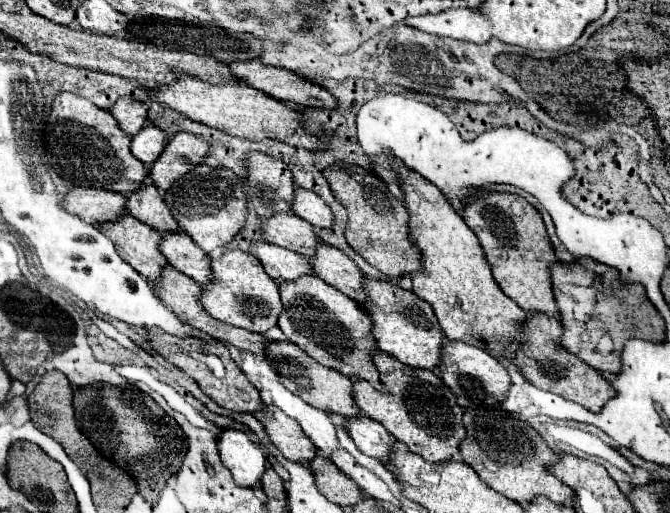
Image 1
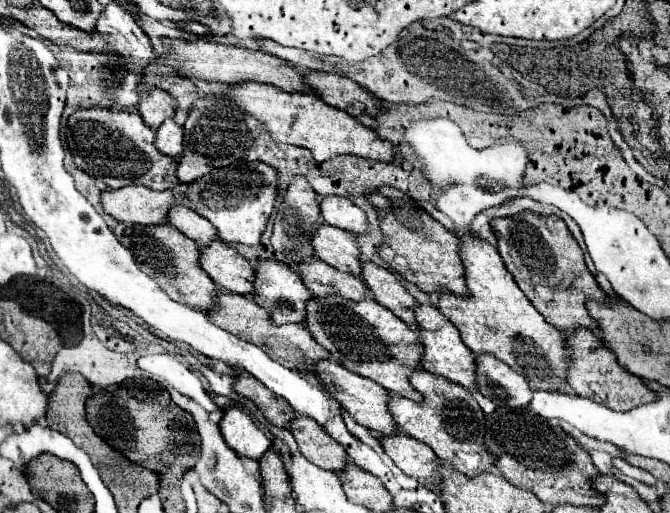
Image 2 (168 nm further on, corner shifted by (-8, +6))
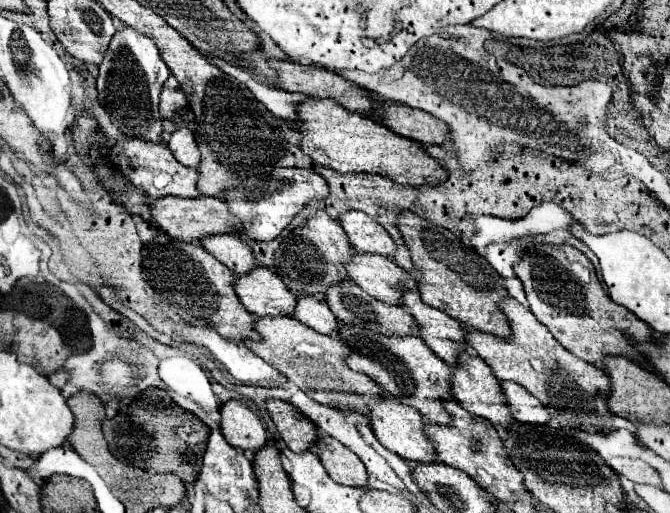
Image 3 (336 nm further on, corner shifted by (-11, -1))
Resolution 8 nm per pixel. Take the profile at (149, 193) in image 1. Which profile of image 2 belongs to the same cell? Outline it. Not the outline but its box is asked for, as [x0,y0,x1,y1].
[167,204,217,246]

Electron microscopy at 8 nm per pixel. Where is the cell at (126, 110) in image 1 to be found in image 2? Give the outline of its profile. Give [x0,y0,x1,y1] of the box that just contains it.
[139,88,175,130]

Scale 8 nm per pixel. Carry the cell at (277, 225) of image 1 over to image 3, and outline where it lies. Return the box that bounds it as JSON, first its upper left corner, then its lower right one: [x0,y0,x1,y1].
[346,255,406,305]

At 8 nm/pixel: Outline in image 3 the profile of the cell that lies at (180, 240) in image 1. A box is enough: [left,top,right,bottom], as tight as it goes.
[234,267,296,317]

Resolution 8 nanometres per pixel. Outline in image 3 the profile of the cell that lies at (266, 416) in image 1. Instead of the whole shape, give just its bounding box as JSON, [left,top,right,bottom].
[314,437,368,487]

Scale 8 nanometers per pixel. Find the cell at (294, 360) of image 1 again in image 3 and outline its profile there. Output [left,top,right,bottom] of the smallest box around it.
[370,397,436,463]

